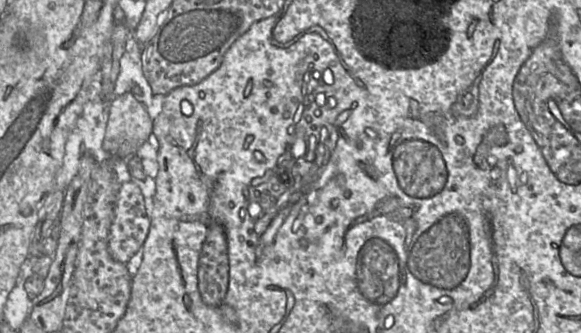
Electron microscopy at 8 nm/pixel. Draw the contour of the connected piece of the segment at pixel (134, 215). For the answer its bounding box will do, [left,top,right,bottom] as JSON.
[108,179,150,263]

